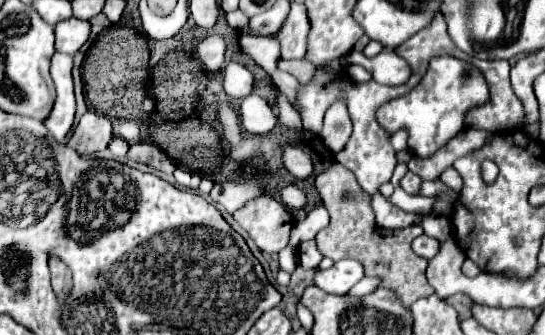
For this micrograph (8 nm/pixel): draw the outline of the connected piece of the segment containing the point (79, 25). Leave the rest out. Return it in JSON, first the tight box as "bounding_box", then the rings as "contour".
{"bounding_box":[55,18,91,54],"contour":[[[69,18],[55,26],[55,48],[65,54],[75,54],[91,34],[91,22]]]}

